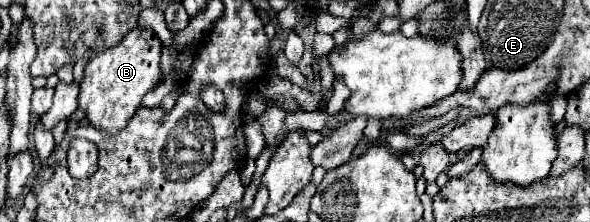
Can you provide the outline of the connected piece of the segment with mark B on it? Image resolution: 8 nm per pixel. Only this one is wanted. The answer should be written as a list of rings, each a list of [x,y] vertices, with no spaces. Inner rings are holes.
[[[131,29],[115,47],[95,55],[85,65],[85,77],[79,91],[79,107],[87,111],[93,127],[107,133],[121,131],[135,115],[147,91],[161,81],[161,41],[153,29]]]

